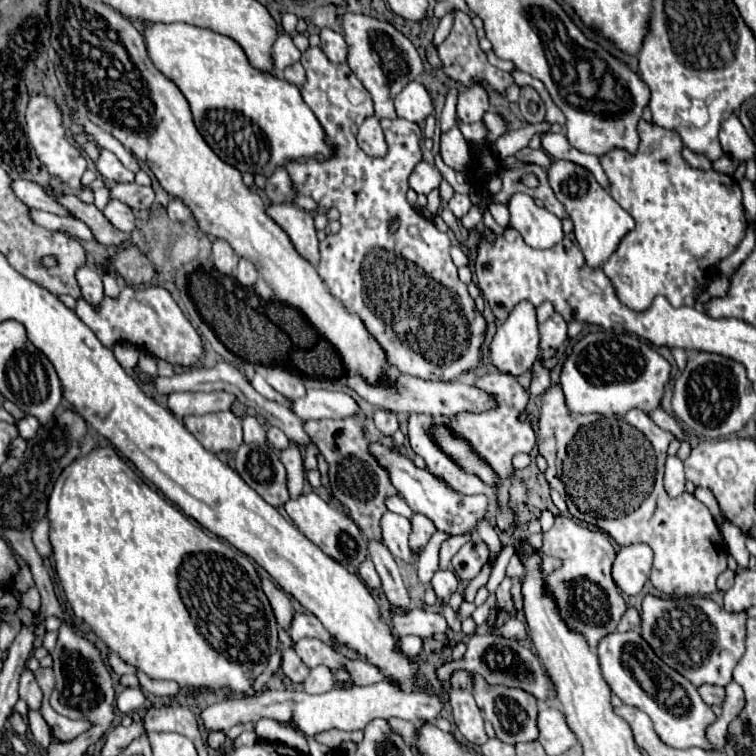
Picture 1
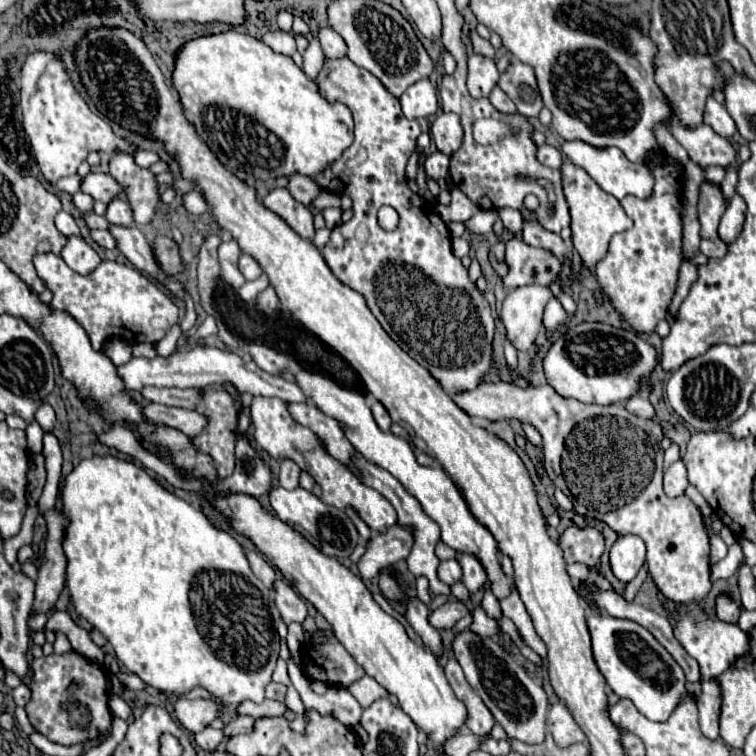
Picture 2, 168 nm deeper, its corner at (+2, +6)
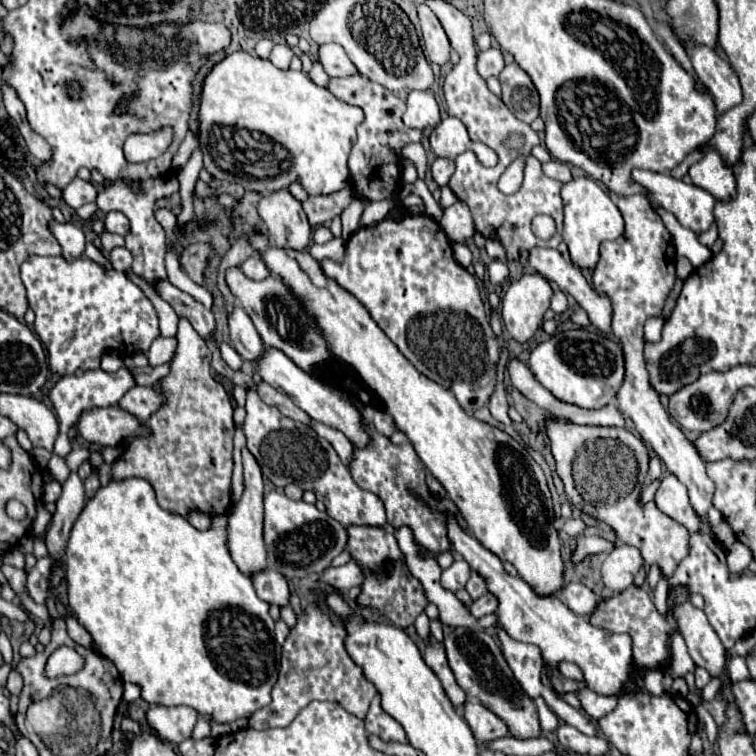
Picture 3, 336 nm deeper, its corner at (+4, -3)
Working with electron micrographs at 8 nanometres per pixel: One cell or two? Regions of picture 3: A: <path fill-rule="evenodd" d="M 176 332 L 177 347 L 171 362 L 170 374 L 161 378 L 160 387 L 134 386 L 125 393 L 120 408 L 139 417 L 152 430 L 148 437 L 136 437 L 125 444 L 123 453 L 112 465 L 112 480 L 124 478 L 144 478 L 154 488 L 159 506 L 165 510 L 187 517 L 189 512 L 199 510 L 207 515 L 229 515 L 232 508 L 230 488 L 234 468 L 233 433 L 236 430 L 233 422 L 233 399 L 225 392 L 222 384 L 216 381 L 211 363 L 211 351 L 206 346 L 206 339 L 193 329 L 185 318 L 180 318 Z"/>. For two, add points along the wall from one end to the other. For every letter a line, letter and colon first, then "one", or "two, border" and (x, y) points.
A: two, border (159, 388), (166, 401), (144, 421)

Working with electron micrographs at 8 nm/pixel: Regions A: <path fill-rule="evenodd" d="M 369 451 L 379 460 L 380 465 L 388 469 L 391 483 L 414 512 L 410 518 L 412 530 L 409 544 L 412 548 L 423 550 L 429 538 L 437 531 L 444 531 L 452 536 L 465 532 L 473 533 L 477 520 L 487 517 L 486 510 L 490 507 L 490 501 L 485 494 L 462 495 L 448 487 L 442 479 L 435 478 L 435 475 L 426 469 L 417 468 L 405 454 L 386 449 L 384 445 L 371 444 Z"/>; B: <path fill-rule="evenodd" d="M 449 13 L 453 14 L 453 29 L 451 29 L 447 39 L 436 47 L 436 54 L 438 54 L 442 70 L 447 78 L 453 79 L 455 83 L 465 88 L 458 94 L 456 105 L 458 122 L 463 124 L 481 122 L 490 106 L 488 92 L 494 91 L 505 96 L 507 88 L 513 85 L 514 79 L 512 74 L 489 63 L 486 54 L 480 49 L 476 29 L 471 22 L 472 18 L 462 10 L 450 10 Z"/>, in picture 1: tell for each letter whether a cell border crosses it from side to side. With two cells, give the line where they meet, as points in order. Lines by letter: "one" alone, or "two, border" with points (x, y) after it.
A: two, border (414, 513), (421, 512), (424, 514), (438, 530)
B: two, border (465, 88), (478, 81), (488, 91)

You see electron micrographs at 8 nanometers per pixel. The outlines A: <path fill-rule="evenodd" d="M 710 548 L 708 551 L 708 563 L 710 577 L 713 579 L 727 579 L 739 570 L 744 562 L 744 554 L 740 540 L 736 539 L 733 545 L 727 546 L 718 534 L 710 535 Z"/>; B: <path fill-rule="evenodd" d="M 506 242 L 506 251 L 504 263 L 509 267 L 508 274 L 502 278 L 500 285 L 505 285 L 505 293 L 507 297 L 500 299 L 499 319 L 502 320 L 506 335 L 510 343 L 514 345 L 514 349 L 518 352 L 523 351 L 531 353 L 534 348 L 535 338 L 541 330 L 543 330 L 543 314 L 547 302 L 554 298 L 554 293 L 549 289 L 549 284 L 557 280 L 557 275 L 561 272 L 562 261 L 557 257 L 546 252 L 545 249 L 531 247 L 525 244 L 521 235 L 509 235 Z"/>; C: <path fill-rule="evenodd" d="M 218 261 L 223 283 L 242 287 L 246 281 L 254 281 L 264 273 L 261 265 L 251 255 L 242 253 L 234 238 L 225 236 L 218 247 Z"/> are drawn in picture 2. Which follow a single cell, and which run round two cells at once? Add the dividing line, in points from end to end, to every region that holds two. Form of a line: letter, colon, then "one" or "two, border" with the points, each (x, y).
A: two, border (728, 546), (723, 557), (710, 566)
B: two, border (547, 286), (538, 283), (523, 284), (505, 291)
C: two, border (241, 252), (237, 267), (246, 280)

